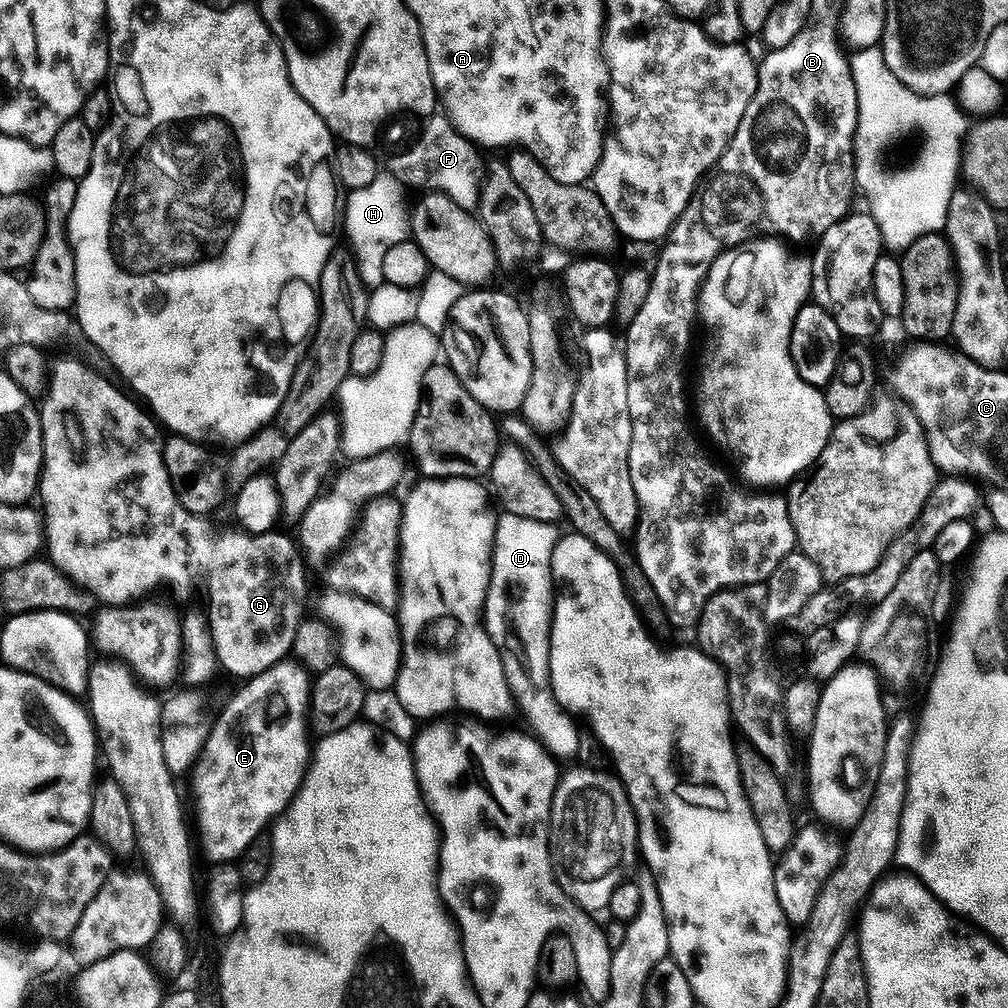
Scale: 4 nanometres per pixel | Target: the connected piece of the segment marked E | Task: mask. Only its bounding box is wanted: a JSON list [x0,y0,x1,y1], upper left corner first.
[192,658,312,862]

